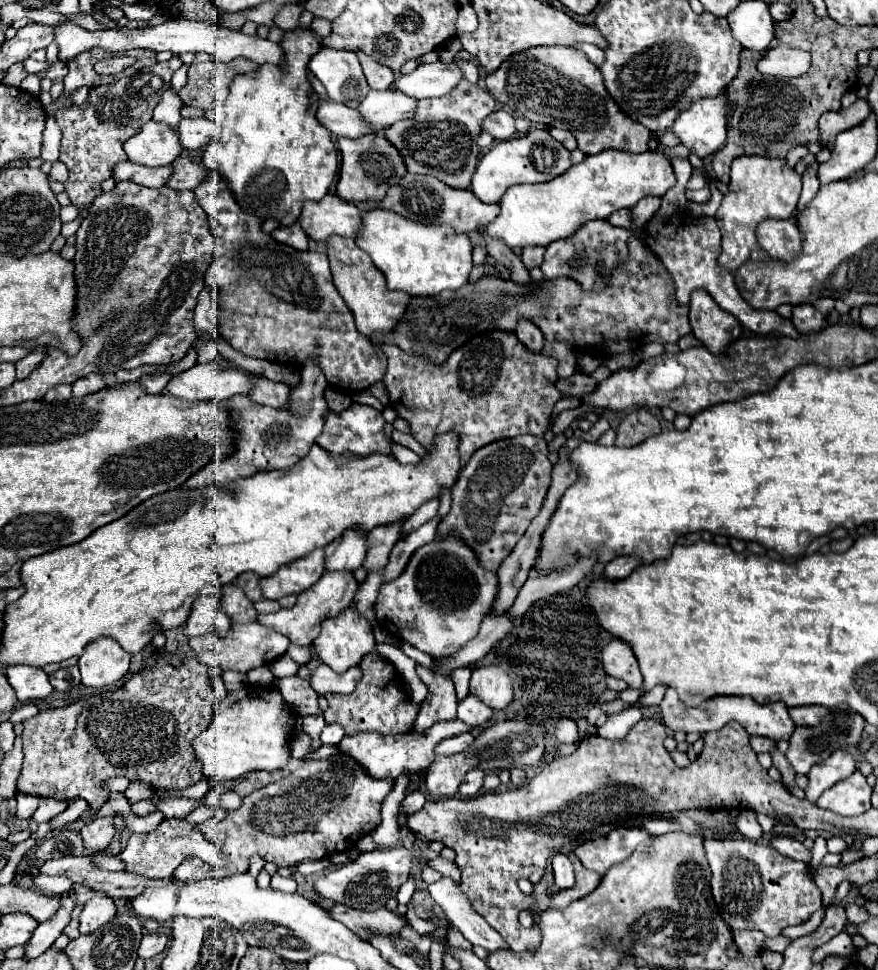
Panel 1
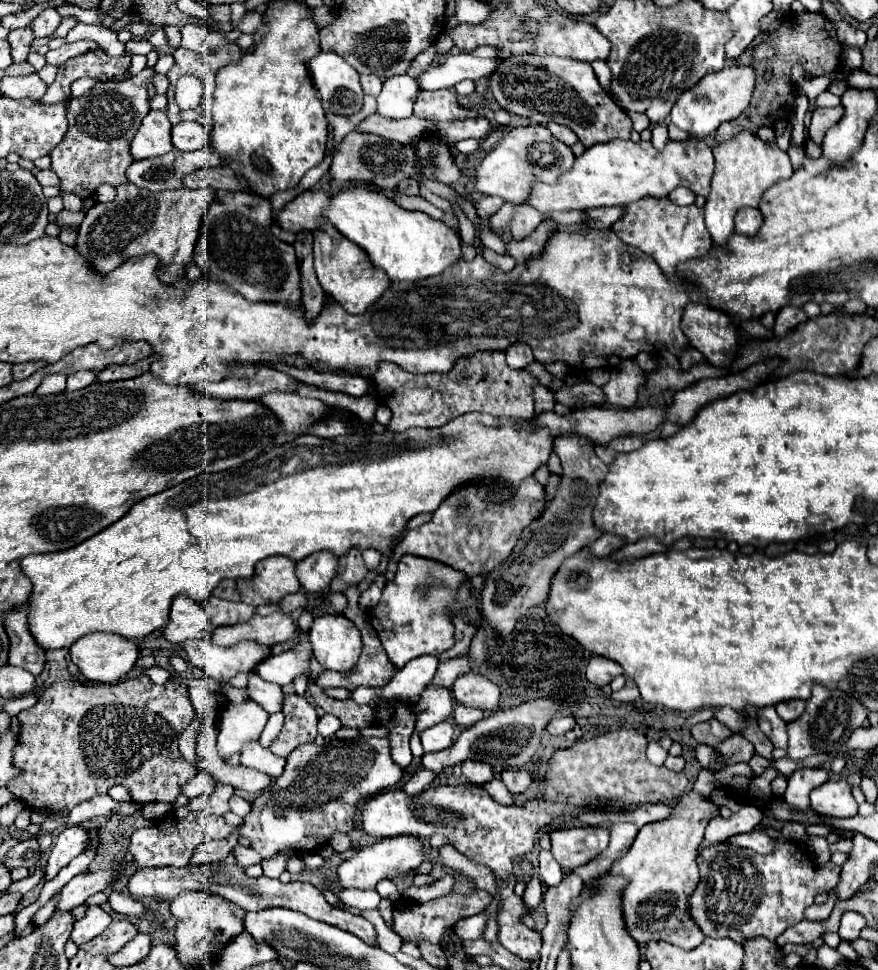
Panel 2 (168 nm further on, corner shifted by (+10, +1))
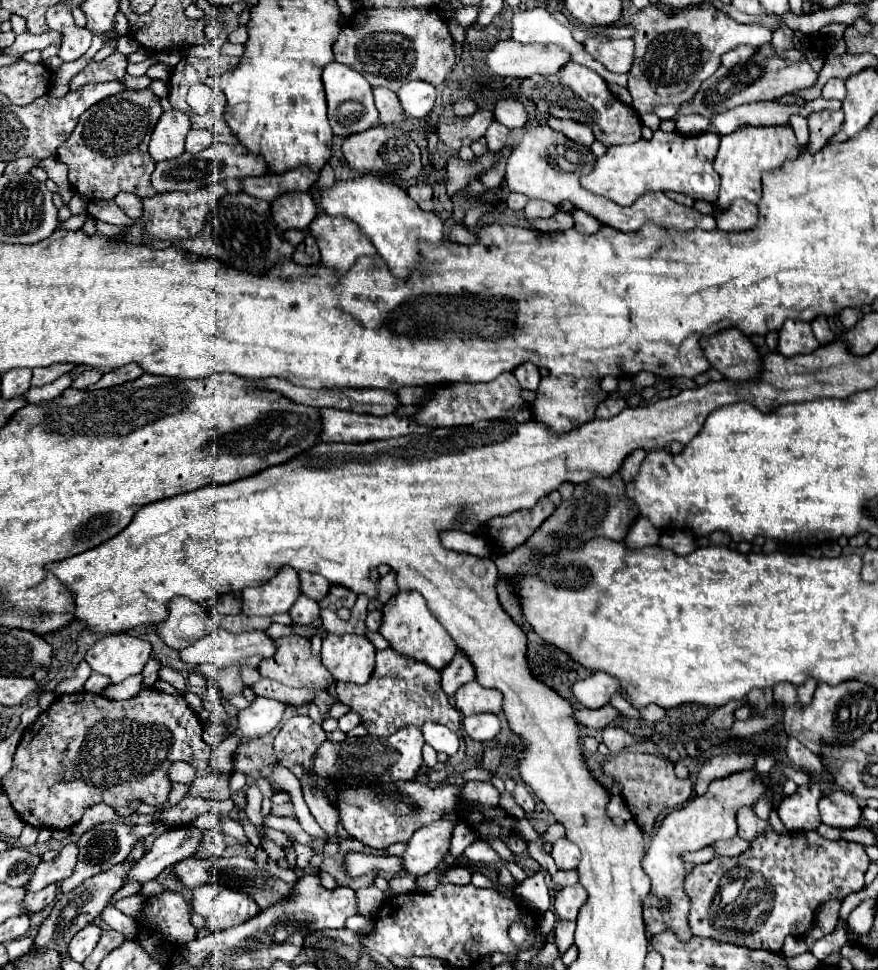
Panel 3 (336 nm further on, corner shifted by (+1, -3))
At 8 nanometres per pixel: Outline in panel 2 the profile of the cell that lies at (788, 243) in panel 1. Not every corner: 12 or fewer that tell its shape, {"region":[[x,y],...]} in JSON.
{"region":[[740,208],[736,232],[756,236],[764,216],[756,208]]}

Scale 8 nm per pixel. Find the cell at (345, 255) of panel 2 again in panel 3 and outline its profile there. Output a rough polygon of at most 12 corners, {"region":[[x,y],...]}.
{"region":[[317,214],[309,234],[321,262],[343,276],[377,250],[345,216]]}

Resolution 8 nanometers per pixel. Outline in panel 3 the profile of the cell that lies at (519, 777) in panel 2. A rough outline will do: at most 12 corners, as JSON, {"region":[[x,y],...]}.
{"region":[[523,782],[513,792],[515,802],[525,814],[535,810],[533,796]]}

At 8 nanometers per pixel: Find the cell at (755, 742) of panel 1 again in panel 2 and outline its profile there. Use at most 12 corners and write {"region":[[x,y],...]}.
{"region":[[742,734],[718,744],[728,764],[748,762],[754,746]]}

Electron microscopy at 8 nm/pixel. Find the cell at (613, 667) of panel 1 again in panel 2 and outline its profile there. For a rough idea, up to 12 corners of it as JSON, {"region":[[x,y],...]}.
{"region":[[592,656],[586,678],[596,686],[624,674],[618,662]]}

